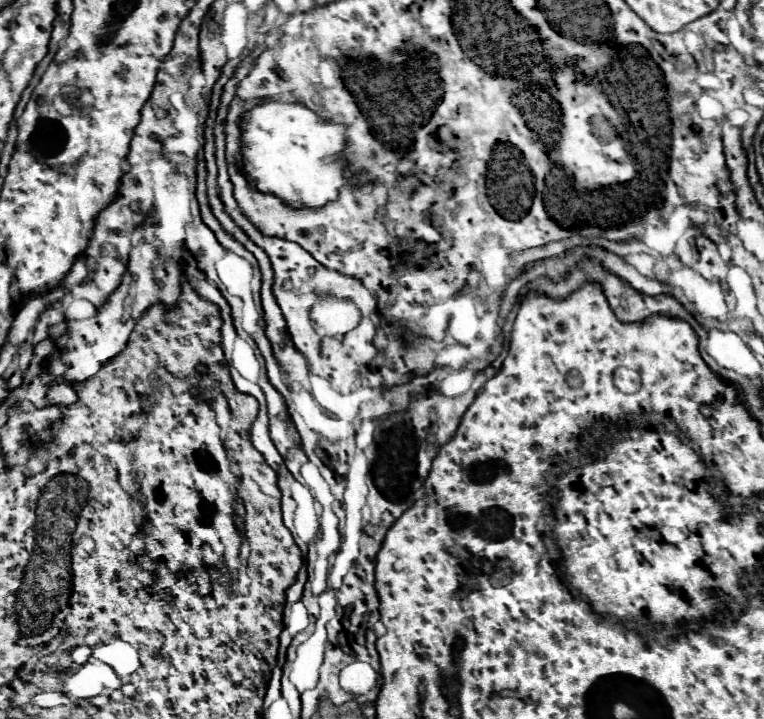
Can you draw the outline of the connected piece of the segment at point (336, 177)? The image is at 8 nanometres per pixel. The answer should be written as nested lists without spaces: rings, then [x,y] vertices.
[[[268,98],[262,100],[260,106],[246,112],[242,126],[242,140],[244,140],[244,148],[242,148],[244,172],[256,184],[258,190],[276,194],[294,208],[324,206],[326,202],[338,198],[338,190],[346,182],[342,176],[346,166],[346,158],[342,154],[346,144],[344,126],[322,122],[302,102],[278,102],[274,98]]]

